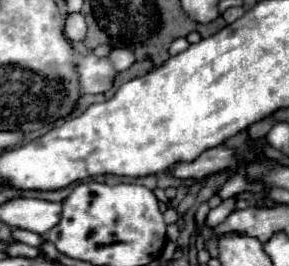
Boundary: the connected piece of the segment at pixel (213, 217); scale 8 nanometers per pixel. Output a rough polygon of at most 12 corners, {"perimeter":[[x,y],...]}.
{"perimeter":[[234,199],[208,213],[206,225],[216,227],[234,209]]}

